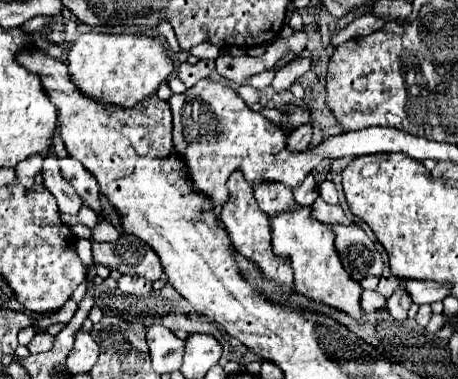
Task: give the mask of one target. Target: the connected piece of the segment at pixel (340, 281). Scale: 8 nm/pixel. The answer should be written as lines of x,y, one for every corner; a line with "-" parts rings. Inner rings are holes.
299,206
297,214
283,214
281,218
271,218
271,230
273,230
273,254
289,260
293,268
295,294
337,308
339,312
345,312
351,318
363,316
361,310
363,290
359,282
355,282
341,266
341,260
337,258
337,250
333,246
331,228
327,224
317,222
311,216
311,208

